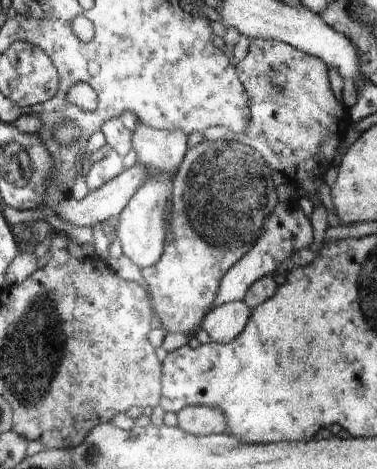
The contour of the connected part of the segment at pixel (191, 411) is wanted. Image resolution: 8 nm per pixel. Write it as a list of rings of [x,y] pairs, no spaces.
[[[186,406],[176,414],[178,426],[195,435],[223,433],[227,429],[226,415],[219,406]]]

